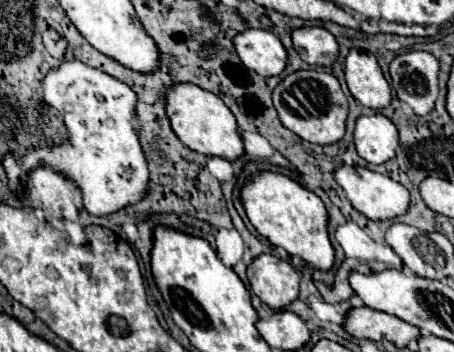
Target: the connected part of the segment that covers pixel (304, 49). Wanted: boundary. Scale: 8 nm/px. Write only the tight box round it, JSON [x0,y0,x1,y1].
[291,26,339,66]

